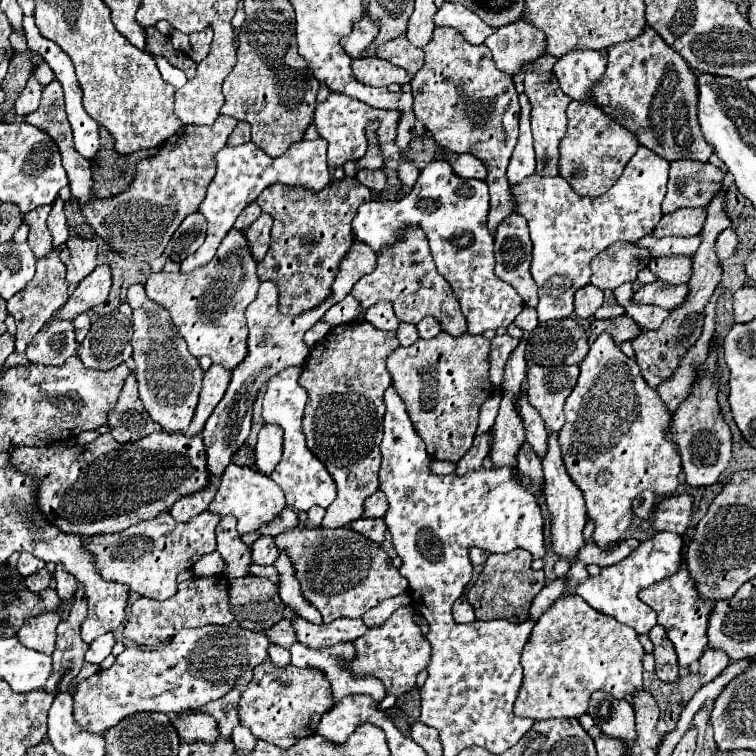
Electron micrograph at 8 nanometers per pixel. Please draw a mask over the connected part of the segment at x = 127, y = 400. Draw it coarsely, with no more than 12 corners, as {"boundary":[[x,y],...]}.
{"boundary":[[135,373],[125,379],[109,431],[119,443],[161,427],[141,405]]}

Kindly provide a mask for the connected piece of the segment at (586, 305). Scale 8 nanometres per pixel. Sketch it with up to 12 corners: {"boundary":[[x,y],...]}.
{"boundary":[[585,285],[575,293],[575,315],[589,319],[603,303],[603,291]]}

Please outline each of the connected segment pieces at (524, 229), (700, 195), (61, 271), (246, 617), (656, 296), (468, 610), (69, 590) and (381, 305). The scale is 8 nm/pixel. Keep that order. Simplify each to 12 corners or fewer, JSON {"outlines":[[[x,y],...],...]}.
{"outlines":[[[513,213],[495,233],[495,275],[539,303],[529,227]],[[673,161],[663,215],[707,207],[725,173],[711,163]],[[59,249],[33,281],[7,301],[17,353],[67,301]],[[265,577],[229,581],[235,619],[267,631],[285,617],[277,583]],[[657,279],[635,293],[637,303],[673,311],[687,299],[689,285]],[[461,595],[453,605],[457,623],[473,623],[475,613]],[[63,565],[55,567],[53,579],[63,601],[73,601],[77,579]],[[379,301],[365,311],[365,321],[377,329],[395,331],[399,319],[389,301]]]}

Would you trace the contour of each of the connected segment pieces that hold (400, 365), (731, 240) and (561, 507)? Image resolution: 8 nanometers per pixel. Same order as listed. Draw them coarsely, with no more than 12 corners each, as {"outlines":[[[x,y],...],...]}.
{"outlines":[[[441,331],[387,369],[433,459],[457,463],[493,395],[489,339]],[[733,229],[721,231],[715,245],[719,261],[737,251],[739,237]],[[557,433],[543,457],[543,493],[557,555],[571,559],[567,589],[589,577],[577,559],[587,509],[565,471]]]}

